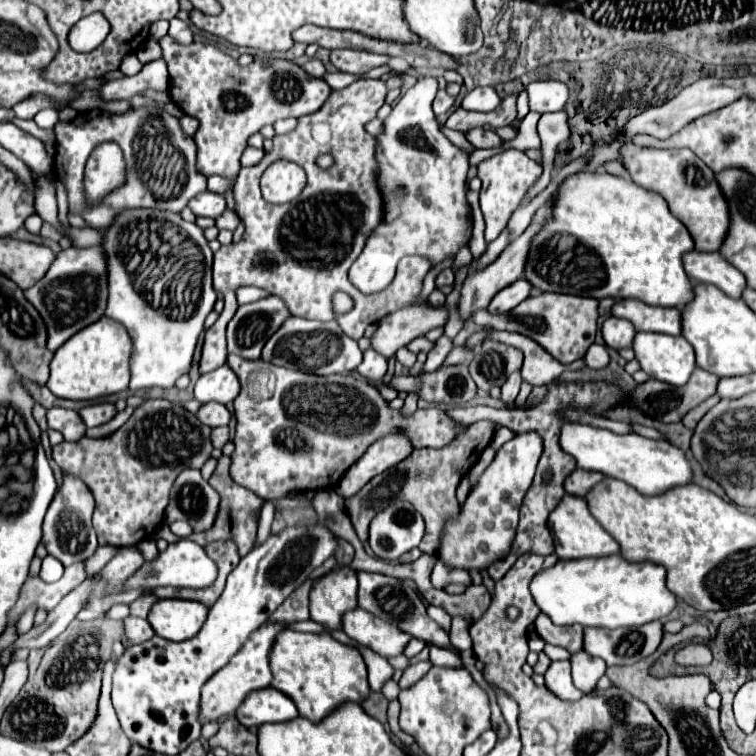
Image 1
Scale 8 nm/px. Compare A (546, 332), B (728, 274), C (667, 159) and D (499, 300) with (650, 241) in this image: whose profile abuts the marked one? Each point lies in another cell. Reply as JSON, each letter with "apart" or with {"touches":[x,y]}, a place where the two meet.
{"A":{"touches":[571,294]},"B":{"touches":[684,267]},"C":{"touches":[667,205]},"D":{"touches":[528,281]}}

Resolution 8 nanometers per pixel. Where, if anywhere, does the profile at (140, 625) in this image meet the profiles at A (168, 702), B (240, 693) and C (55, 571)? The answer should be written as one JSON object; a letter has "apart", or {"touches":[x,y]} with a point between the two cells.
{"A":{"touches":[142,642]},"B":"apart","C":"apart"}

